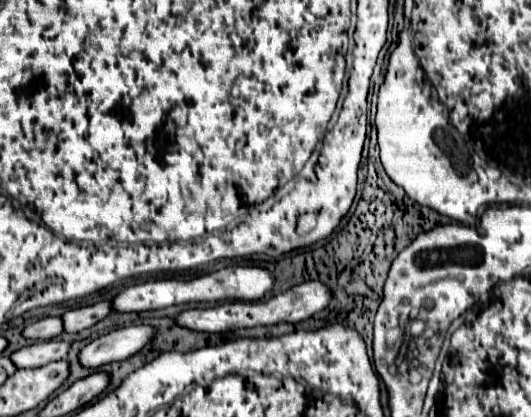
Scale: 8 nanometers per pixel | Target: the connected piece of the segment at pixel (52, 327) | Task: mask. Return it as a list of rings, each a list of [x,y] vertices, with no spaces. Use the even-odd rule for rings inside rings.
[[[45,317],[45,319],[39,319],[37,323],[33,325],[27,325],[23,329],[23,337],[25,339],[31,339],[31,341],[47,341],[47,339],[53,339],[57,335],[63,333],[63,325],[61,325],[61,319],[59,317]]]

